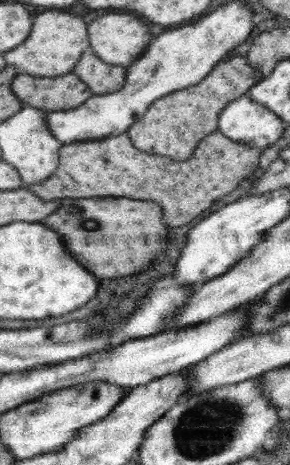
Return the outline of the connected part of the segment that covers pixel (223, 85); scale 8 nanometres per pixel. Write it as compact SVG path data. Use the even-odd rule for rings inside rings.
M245 57L221 60L213 70L193 86L175 91L153 102L141 122L135 122L127 134L137 150L147 154L163 154L173 160L187 160L197 148L199 140L215 132L220 112L231 102L247 95L248 90L264 79L263 73L254 69Z

